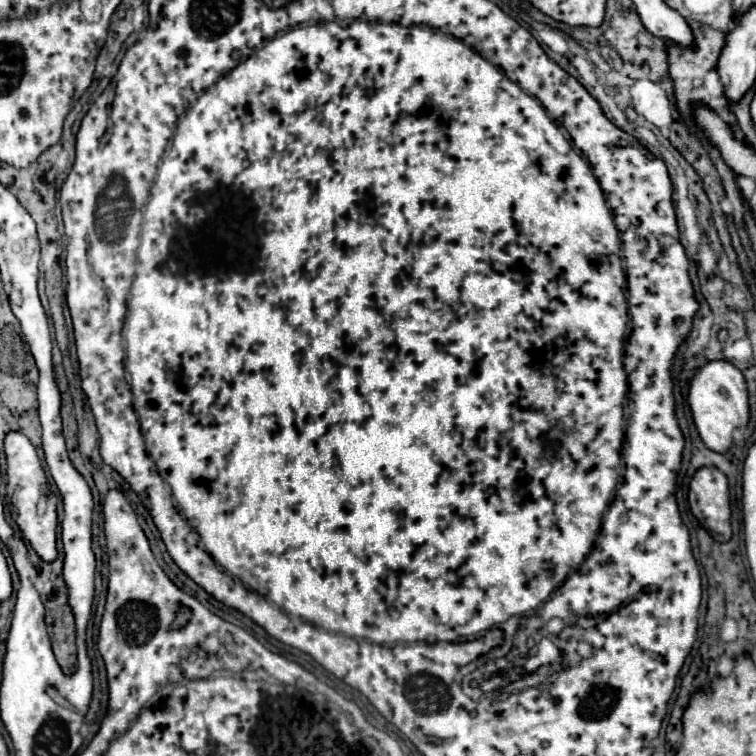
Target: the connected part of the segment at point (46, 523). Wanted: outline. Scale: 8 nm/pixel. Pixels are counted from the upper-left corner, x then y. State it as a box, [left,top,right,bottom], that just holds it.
[4,432,58,562]

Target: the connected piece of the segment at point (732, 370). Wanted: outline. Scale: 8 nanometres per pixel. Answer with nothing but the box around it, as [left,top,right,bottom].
[688,360,748,452]

